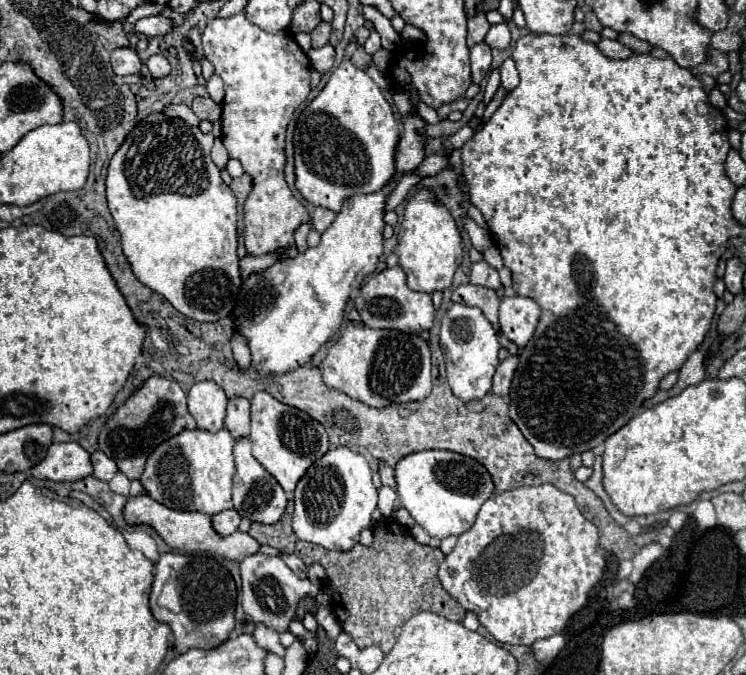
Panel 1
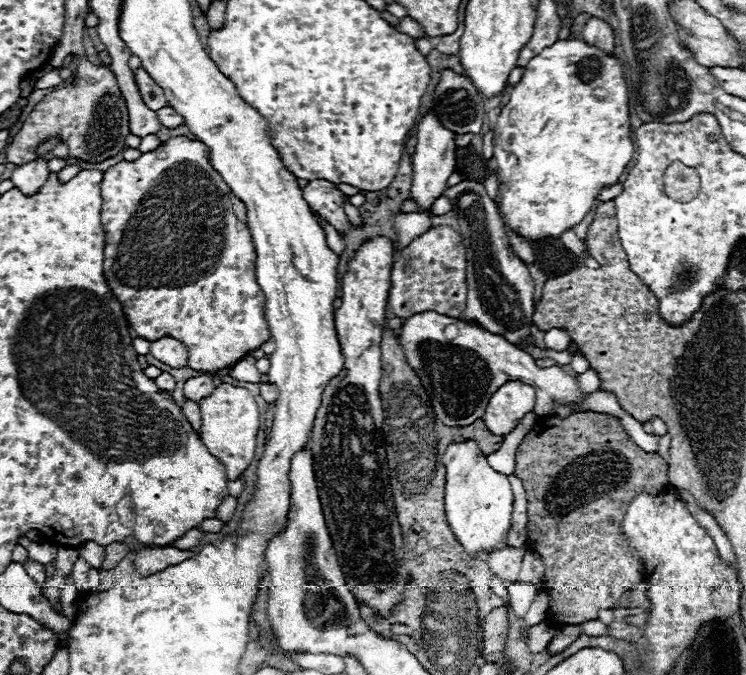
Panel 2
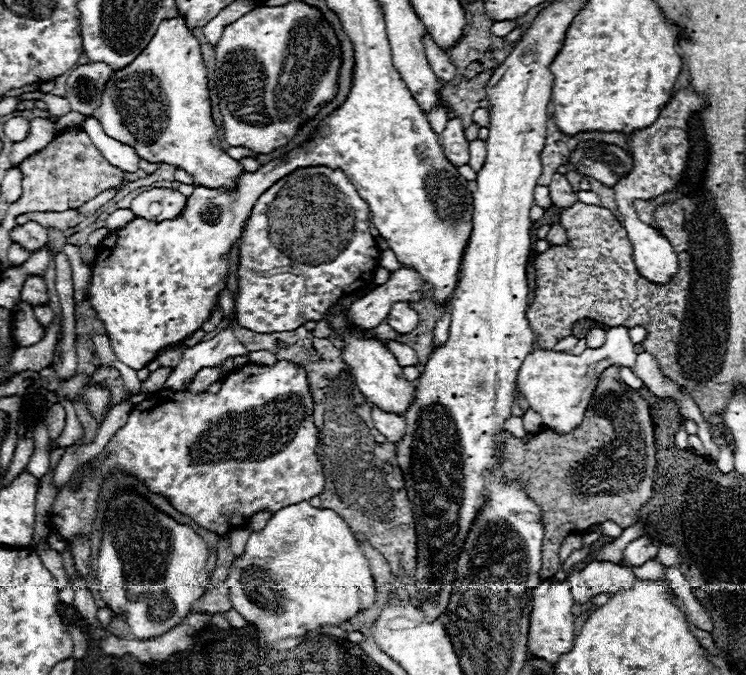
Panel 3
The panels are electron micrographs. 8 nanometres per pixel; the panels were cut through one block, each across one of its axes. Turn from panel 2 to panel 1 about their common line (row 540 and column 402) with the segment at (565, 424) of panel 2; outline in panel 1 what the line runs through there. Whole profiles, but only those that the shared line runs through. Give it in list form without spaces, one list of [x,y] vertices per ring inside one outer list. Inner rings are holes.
[[[288,500],[282,518],[276,524],[266,526],[254,522],[248,534],[254,536],[260,544],[278,548],[282,554],[300,556],[306,566],[318,562],[326,568],[328,582],[334,586],[332,608],[340,620],[342,630],[352,634],[356,646],[378,646],[382,652],[392,650],[404,622],[422,610],[436,612],[454,622],[464,620],[466,610],[442,588],[438,580],[438,566],[444,560],[444,554],[438,548],[418,544],[396,520],[382,520],[374,526],[376,540],[370,548],[356,544],[350,552],[332,552],[296,538],[292,530],[292,512],[294,502]]]

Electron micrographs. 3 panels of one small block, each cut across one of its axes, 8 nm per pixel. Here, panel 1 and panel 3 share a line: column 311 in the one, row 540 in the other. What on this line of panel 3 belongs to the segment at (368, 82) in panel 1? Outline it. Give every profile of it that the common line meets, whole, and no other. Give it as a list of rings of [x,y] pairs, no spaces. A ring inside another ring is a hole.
[[[136,492],[118,494],[110,502],[106,516],[108,520],[104,524],[102,548],[94,564],[96,588],[114,614],[126,616],[134,638],[152,638],[164,634],[172,626],[180,624],[190,614],[192,602],[210,590],[210,580],[206,576],[206,542],[190,526],[176,524],[172,518],[156,512]]]

